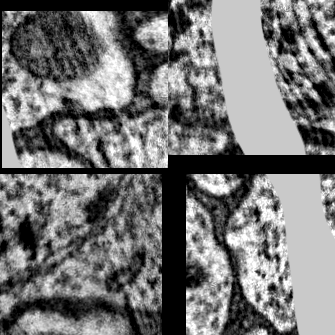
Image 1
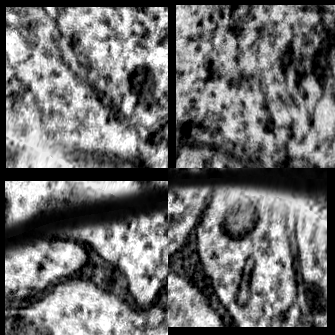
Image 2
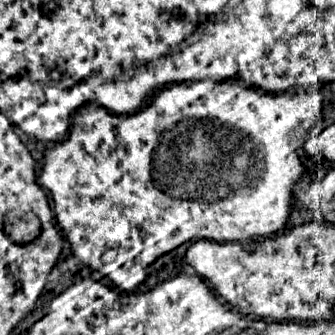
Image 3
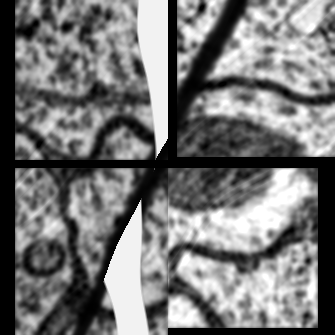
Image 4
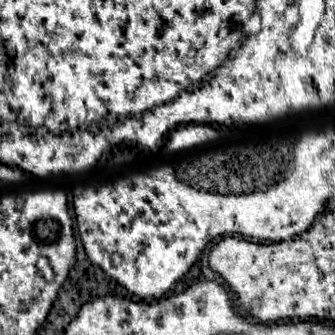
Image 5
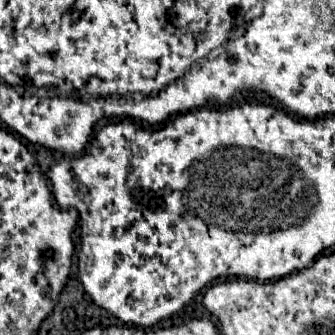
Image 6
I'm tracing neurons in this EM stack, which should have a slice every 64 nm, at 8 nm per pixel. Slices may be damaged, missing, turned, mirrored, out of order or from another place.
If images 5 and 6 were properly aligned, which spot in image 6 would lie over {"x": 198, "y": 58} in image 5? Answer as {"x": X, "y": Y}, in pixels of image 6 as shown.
{"x": 204, "y": 40}

